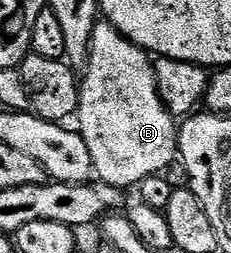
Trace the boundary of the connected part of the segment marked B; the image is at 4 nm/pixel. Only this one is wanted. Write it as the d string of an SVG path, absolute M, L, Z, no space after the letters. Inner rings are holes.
M100 23L93 33L91 56L87 59L85 72L87 74L82 74L79 91L77 129L89 147L94 176L104 185L116 185L118 189L126 190L127 185L138 187L147 177L167 171L171 160L177 157L177 121L164 107L157 91L155 66L147 50L138 49L112 25Z

